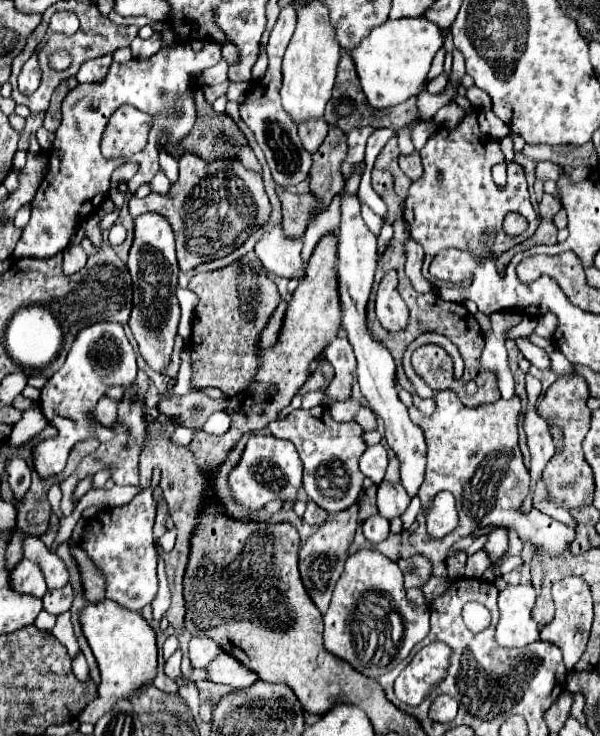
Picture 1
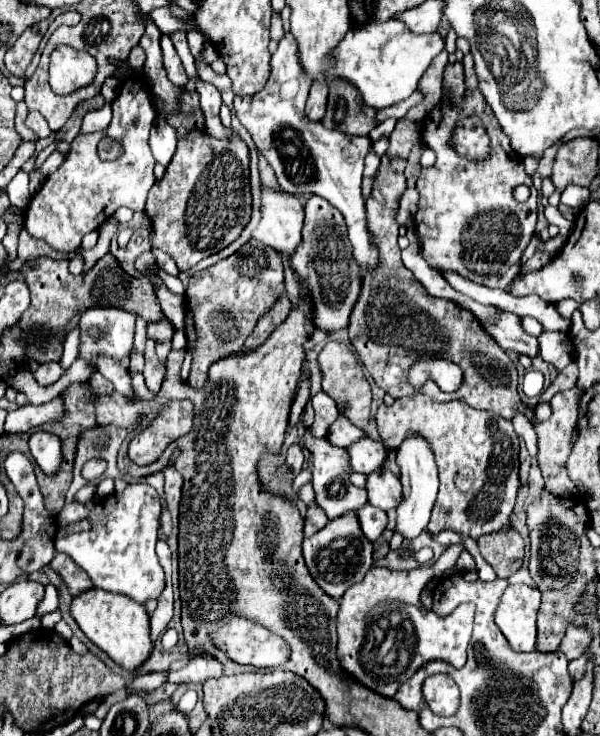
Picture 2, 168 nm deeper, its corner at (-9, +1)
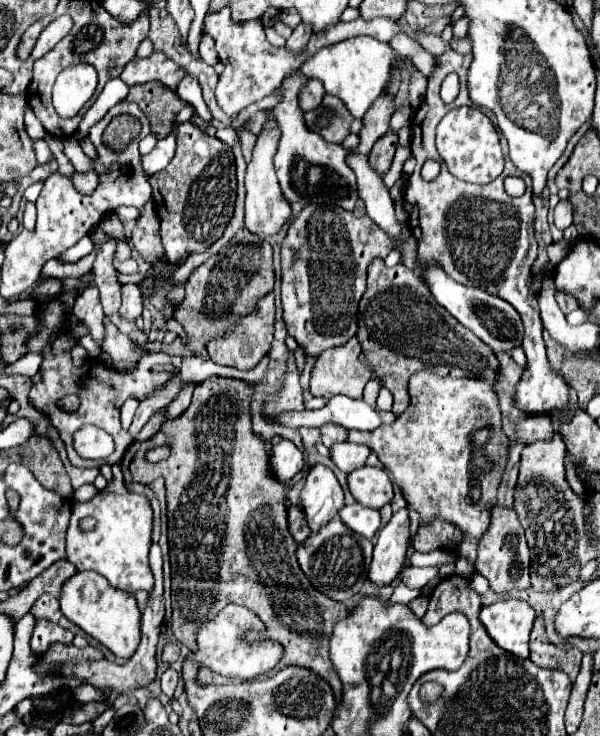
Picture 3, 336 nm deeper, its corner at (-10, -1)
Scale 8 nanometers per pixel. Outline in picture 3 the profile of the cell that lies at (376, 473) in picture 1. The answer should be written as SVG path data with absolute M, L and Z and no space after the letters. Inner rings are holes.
M342 441L342 443L334 443L330 447L330 459L336 463L336 467L344 473L348 471L354 471L358 467L362 467L366 463L370 455L370 449L364 447L364 445L354 445L354 443L348 443L348 441Z

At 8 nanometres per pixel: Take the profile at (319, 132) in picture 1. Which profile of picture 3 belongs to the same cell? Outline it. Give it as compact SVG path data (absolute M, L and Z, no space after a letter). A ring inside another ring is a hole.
M308 79L308 83L304 85L304 89L298 93L298 101L302 105L302 111L310 111L314 107L320 105L324 97L324 87L318 79Z

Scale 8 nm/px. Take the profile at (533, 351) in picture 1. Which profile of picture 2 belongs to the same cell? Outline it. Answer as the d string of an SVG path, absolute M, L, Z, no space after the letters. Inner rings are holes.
M503 313L495 325L489 325L483 321L483 327L503 349L513 349L515 353L529 355L529 357L539 355L537 337L521 329L519 317L515 313Z

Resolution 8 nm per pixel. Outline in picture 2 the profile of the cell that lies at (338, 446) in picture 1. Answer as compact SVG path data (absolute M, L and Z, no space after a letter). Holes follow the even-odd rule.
M305 427L303 447L309 451L309 457L313 461L313 479L311 479L311 483L313 483L313 489L315 489L317 505L327 513L329 519L337 519L347 511L357 511L361 505L367 503L365 489L359 489L349 481L353 469L349 467L349 455L347 455L345 447L333 445L327 437L321 437L321 439L315 437L311 433L311 427Z

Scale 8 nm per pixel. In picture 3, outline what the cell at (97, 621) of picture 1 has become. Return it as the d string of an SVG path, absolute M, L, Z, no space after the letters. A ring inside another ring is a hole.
M78 571L60 593L60 611L66 619L82 627L90 637L108 647L116 657L132 657L140 643L140 609L134 595L110 587L96 571Z

